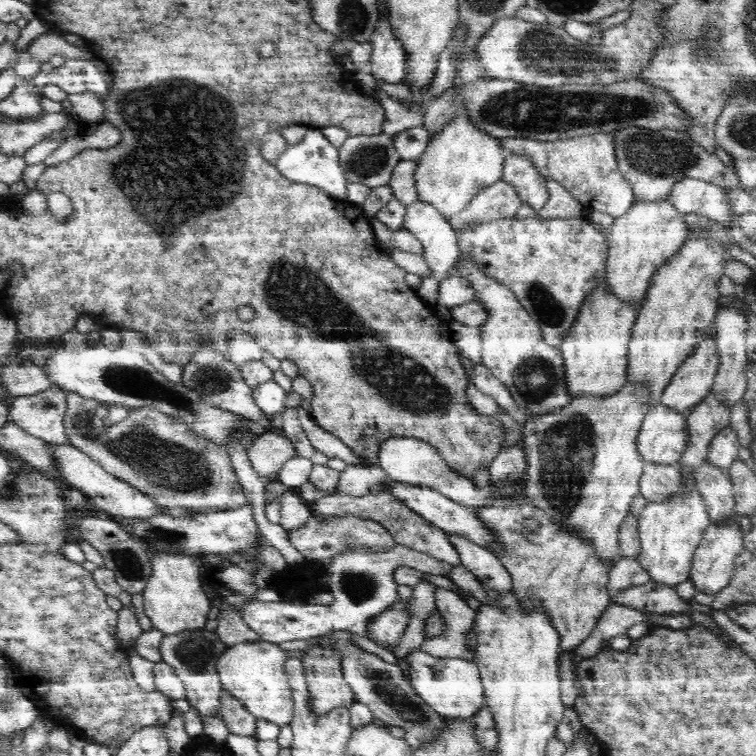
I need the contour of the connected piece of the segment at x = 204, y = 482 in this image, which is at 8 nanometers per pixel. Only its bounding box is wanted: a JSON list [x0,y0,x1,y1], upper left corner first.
[64,392,248,512]

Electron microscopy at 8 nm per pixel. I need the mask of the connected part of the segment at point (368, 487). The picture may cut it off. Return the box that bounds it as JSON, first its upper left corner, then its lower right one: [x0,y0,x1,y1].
[337,465,394,496]

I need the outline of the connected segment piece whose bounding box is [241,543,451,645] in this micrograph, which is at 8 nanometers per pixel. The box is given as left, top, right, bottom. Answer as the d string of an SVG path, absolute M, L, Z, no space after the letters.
M395 543L388 550L380 550L380 552L367 552L357 550L357 548L348 548L342 554L330 558L332 560L327 575L330 579L328 591L334 595L334 603L330 606L308 606L301 600L289 600L288 602L252 602L246 603L241 610L244 623L260 636L261 641L270 642L279 645L287 641L312 639L316 636L326 636L330 632L336 630L349 630L351 634L368 638L368 623L376 620L378 614L382 614L384 610L388 610L396 600L398 600L398 584L394 580L394 572L399 566L408 566L416 569L421 573L429 575L445 576L447 579L450 574L451 564L438 560L433 556L428 556L417 550L412 550L407 546Z

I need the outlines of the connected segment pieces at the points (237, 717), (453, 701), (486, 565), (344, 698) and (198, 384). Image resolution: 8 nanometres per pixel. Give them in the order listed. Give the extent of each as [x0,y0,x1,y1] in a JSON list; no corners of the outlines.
[[219,689,257,738],[403,648,486,719],[447,533,513,593],[302,647,355,716],[180,346,270,431]]

